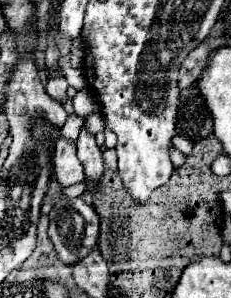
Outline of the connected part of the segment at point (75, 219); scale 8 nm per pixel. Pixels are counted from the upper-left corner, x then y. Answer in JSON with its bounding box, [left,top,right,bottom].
[45,166,99,264]

